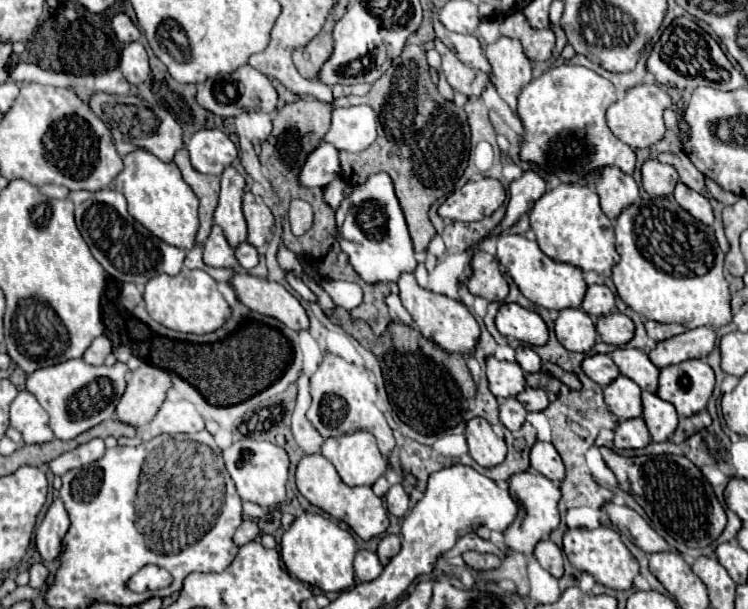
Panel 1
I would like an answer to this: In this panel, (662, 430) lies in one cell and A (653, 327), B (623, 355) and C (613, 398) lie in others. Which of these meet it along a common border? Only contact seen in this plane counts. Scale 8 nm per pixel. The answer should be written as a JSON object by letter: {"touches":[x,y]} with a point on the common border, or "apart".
{"A":"apart","B":{"touches":[648,390]},"C":{"touches":[641,403]}}

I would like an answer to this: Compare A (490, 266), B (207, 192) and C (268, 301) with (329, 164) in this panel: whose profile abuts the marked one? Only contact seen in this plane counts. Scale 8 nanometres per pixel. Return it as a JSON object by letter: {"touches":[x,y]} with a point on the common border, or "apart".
{"A":"apart","B":"apart","C":"apart"}

